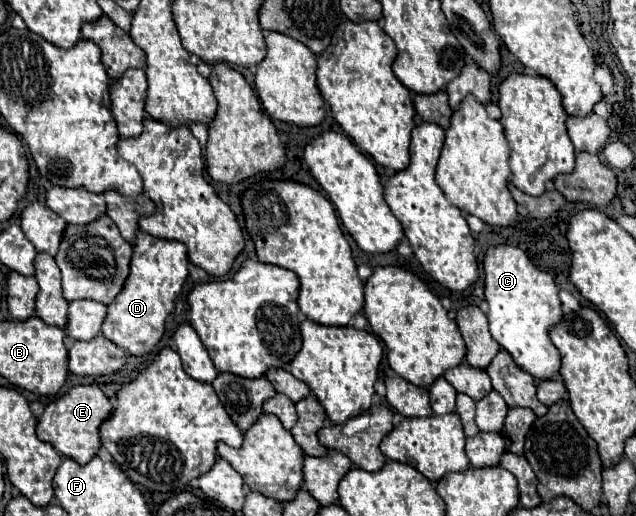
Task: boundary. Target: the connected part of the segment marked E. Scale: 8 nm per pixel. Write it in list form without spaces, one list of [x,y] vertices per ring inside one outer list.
[[[75,386],[65,396],[47,404],[47,408],[45,408],[45,412],[37,424],[37,436],[41,442],[51,444],[65,458],[71,458],[83,466],[93,456],[97,456],[97,450],[101,448],[99,426],[111,414],[113,414],[113,404],[99,390],[99,386]]]

